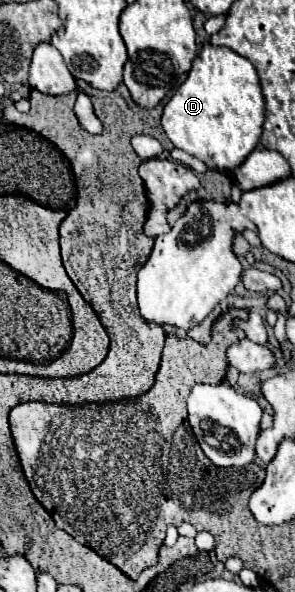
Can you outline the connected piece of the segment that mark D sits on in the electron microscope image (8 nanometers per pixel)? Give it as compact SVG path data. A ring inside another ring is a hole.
M204 41L198 55L194 57L188 79L164 105L162 113L162 127L168 139L174 143L174 147L198 157L210 167L226 171L238 167L248 157L248 153L258 145L262 123L264 123L264 95L256 67L246 57L230 51L228 47L214 47L210 41Z

